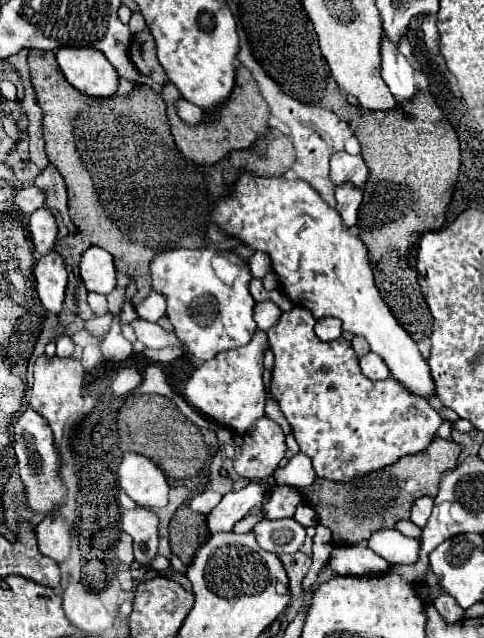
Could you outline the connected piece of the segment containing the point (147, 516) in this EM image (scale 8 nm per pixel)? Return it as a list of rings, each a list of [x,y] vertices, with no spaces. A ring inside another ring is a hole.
[[[135,507],[123,513],[121,529],[133,537],[135,545],[135,561],[141,565],[149,565],[157,555],[159,535],[157,535],[159,519],[149,507]]]

